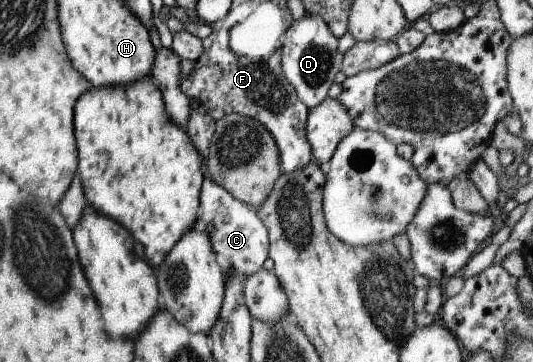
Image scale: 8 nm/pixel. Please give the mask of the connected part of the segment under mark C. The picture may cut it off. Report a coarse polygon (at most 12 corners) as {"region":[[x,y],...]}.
{"region":[[205,177],[199,224],[221,261],[261,271],[271,242],[257,210]]}

